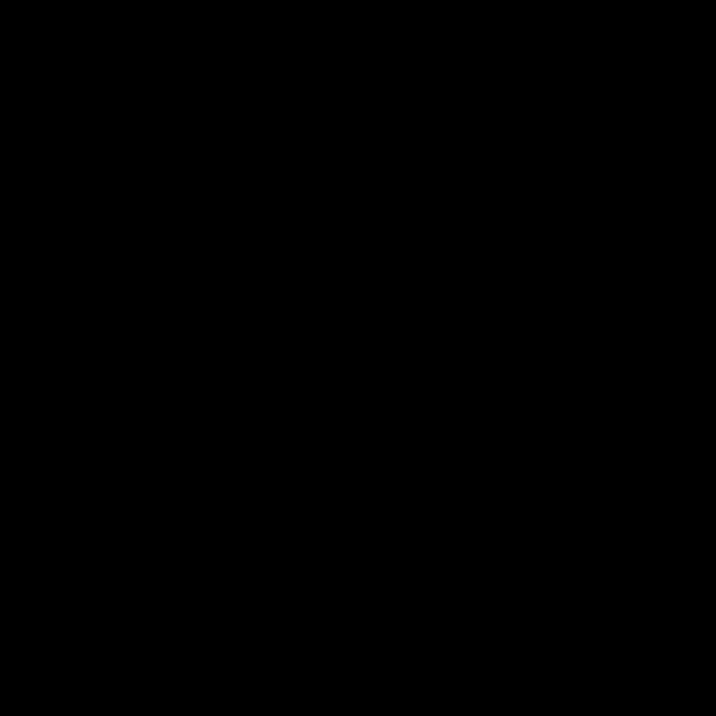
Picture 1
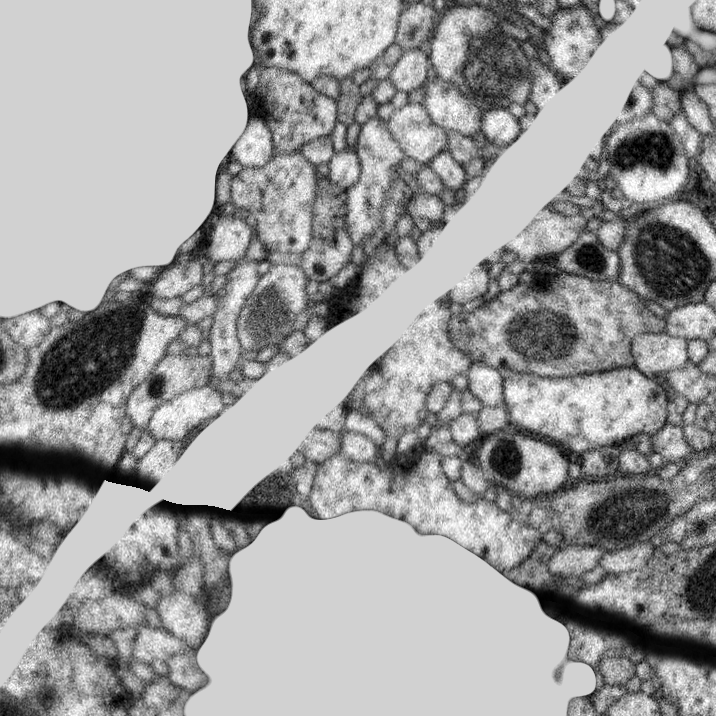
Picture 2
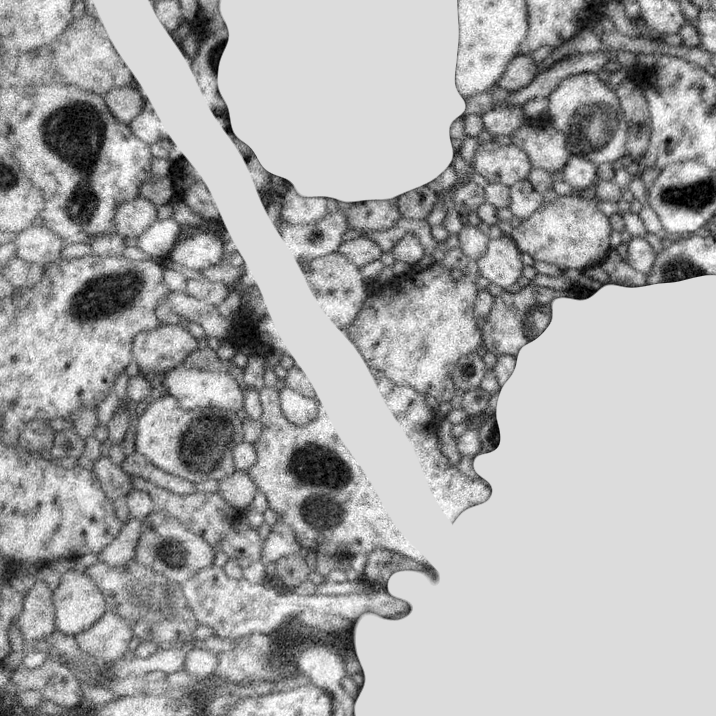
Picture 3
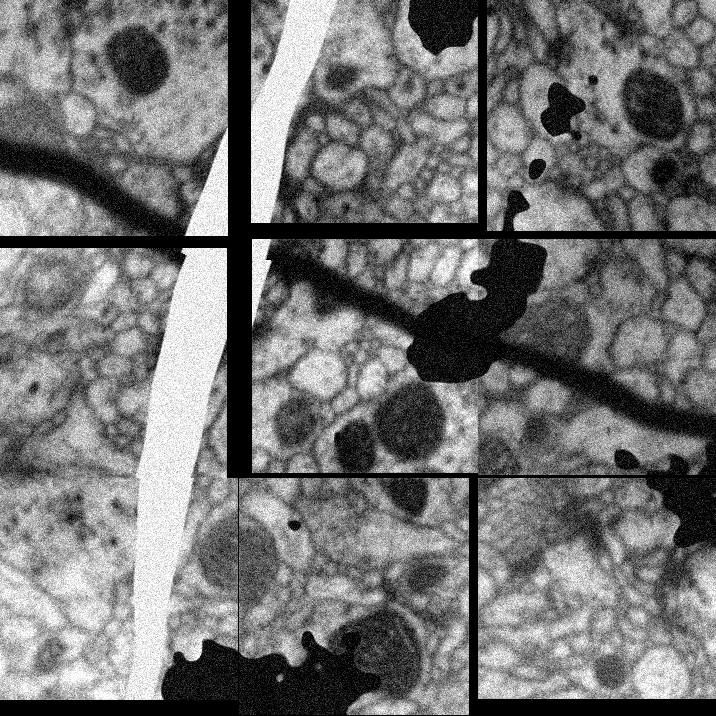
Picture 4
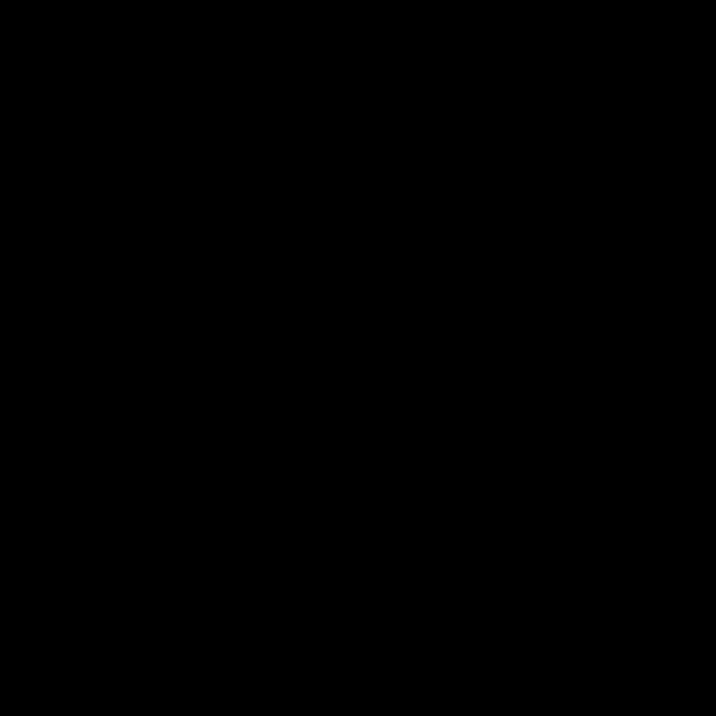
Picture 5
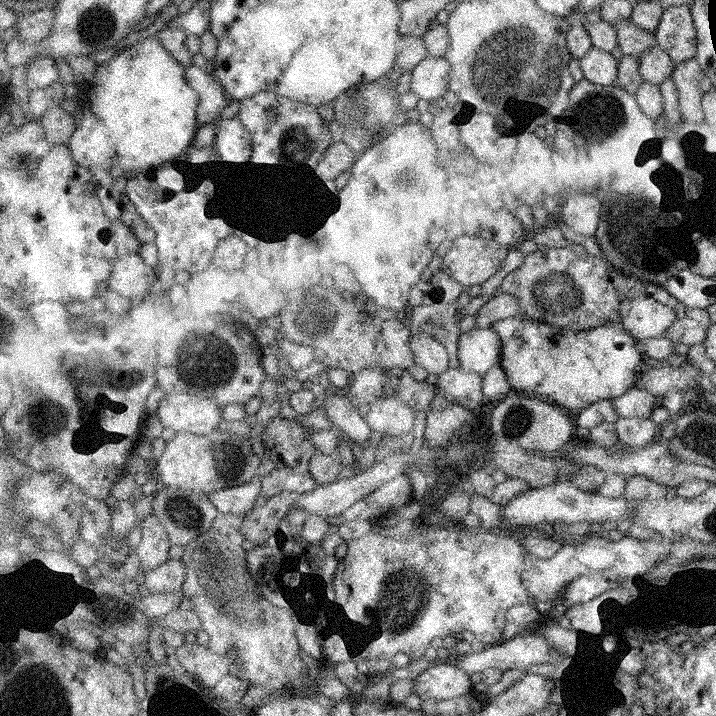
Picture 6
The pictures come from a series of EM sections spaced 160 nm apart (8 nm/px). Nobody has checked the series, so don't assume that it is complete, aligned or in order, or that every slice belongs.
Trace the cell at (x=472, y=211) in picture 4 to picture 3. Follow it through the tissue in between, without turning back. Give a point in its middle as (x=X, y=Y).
(x=526, y=199)

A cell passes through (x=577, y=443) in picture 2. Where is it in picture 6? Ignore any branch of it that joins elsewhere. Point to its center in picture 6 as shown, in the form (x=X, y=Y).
(x=574, y=370)

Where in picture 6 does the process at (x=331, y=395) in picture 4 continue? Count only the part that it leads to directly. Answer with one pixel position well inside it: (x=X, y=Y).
(x=186, y=414)

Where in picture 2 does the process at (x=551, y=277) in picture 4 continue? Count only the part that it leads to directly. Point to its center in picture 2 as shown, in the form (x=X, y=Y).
(x=544, y=233)

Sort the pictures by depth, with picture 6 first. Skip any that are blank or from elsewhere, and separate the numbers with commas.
6, 2, 3, 4

